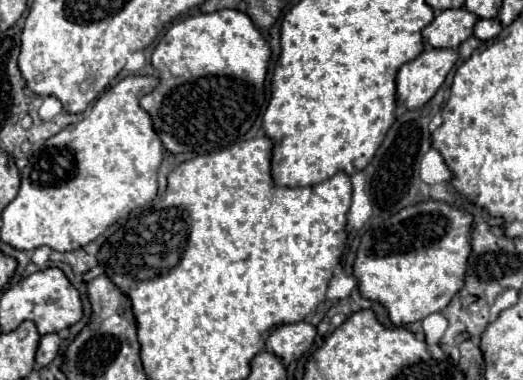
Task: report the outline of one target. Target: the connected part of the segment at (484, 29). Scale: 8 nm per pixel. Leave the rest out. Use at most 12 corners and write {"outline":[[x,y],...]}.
{"outline":[[497,18],[479,20],[475,36],[491,42],[499,36],[501,22]]}

